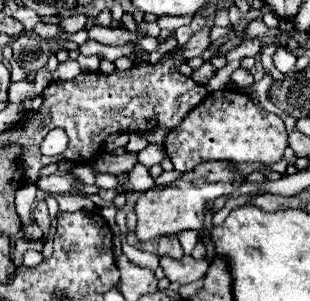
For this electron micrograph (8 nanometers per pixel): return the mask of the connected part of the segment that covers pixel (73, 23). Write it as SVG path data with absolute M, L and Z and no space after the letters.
M70 16L70 18L62 18L60 20L60 28L66 32L66 34L76 34L78 30L82 30L86 24L86 16Z

